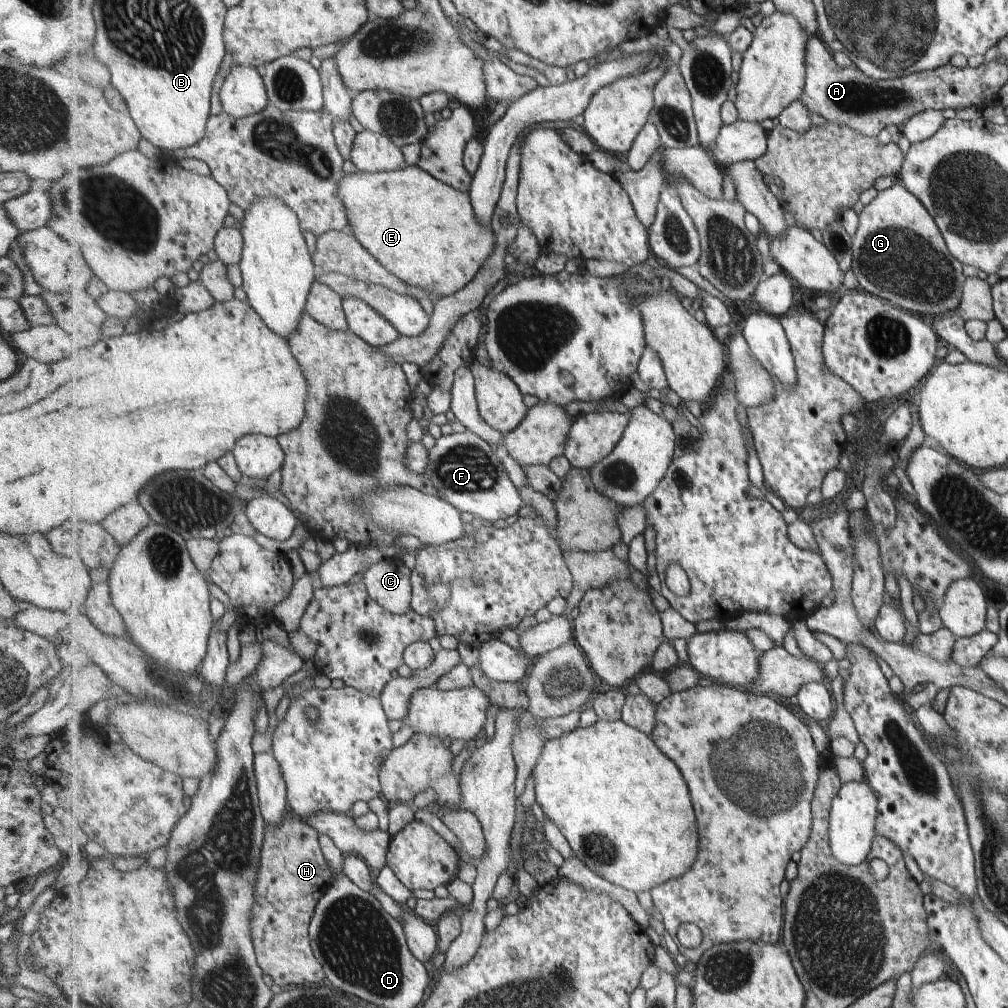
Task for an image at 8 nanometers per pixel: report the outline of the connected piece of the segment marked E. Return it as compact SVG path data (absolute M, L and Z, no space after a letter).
M407 164L403 169L383 173L357 171L345 174L337 186L337 194L345 204L349 233L391 274L434 299L453 296L465 289L497 250L496 231L492 224L485 226L480 222L467 190L445 184L418 165Z

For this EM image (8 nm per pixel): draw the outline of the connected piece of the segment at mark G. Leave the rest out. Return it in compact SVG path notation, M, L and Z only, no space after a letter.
M893 183L888 189L878 192L872 202L864 207L860 214L859 228L852 237L852 252L851 269L858 279L860 288L870 294L889 300L897 307L907 308L912 313L920 313L929 318L955 311L960 305L959 296L963 296L964 287L962 264L949 255L935 220L903 183Z

